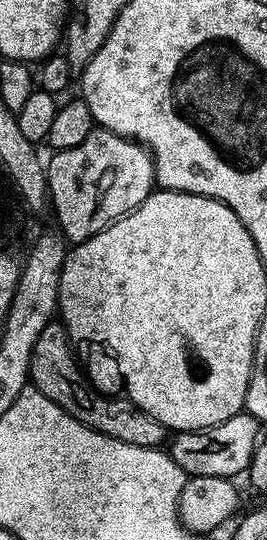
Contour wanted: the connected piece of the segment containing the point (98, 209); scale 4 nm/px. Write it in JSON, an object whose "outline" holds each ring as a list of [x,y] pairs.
{"outline":[[[93,129],[79,147],[55,151],[46,164],[49,203],[71,241],[88,239],[127,215],[151,195],[156,186],[155,163],[141,143],[112,131]]]}

